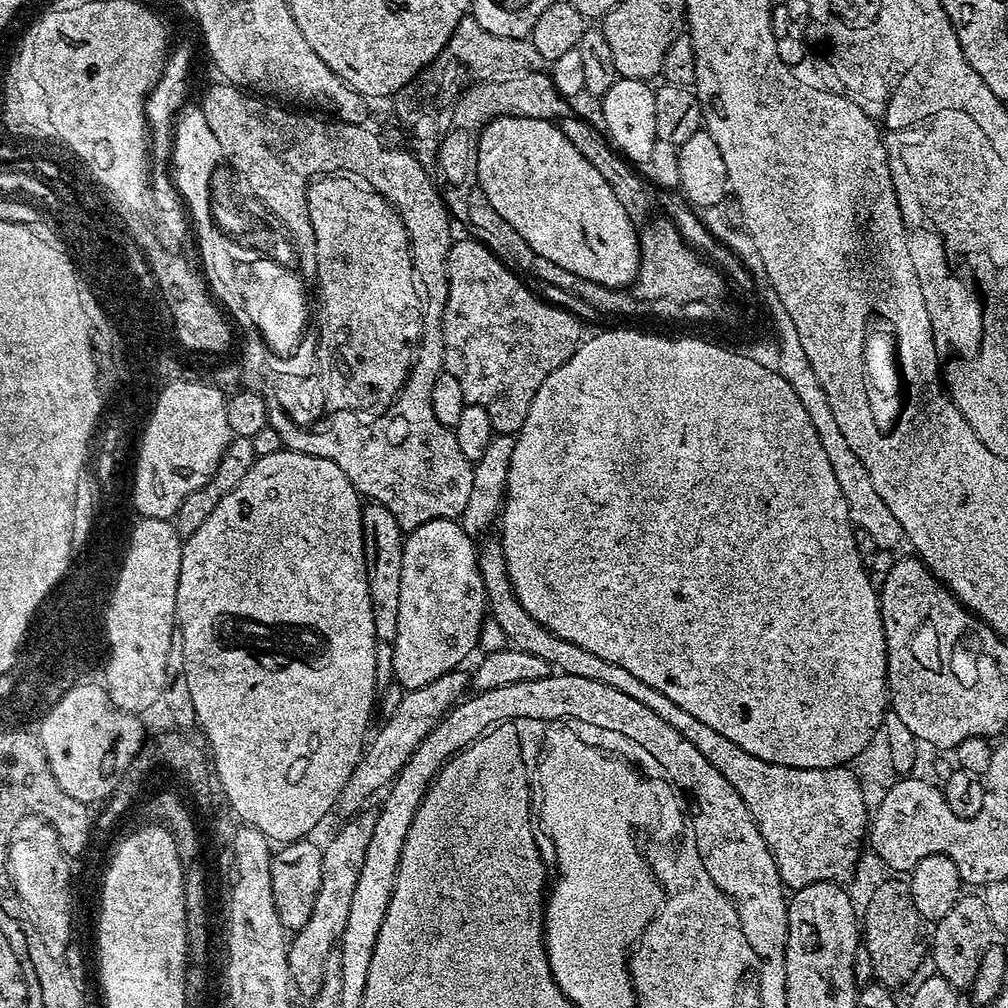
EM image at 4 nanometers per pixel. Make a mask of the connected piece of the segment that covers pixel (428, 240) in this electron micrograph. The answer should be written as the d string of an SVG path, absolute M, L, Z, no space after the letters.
M227 82L219 83L205 94L202 107L210 129L221 143L223 152L232 152L232 148L248 148L248 144L254 144L254 142L295 144L296 148L300 148L299 164L296 164L296 156L293 156L292 172L288 172L288 176L276 176L276 180L272 180L272 184L292 184L292 188L300 188L300 184L309 184L316 175L343 172L355 174L367 187L374 188L378 194L385 196L399 212L408 231L408 241L412 243L412 269L416 272L419 283L422 285L423 295L426 297L426 303L423 305L424 334L419 348L416 349L412 369L408 372L408 381L404 383L404 389L396 395L395 402L379 413L373 419L375 421L372 424L360 422L361 419L357 413L352 411L338 411L329 413L324 421L322 434L320 432L304 434L302 426L294 424L294 416L302 416L302 414L282 414L286 410L282 406L286 400L278 396L274 398L272 394L274 382L266 382L266 380L289 380L291 377L306 380L313 377L316 370L304 368L304 364L310 364L310 362L302 362L301 354L298 354L293 360L284 358L278 360L277 357L266 352L267 344L259 336L246 342L247 345L242 350L242 358L239 357L238 360L242 371L243 387L247 391L258 393L266 402L268 422L281 435L289 451L314 454L315 457L326 458L334 462L350 478L361 497L386 506L390 514L394 514L398 526L403 528L405 533L414 531L426 522L457 519L466 510L466 501L470 499L470 489L474 487L474 474L472 473L473 461L468 460L466 454L462 454L455 431L442 422L438 422L438 414L434 414L432 405L434 382L438 382L440 373L444 371L444 329L442 325L444 311L448 305L448 252L454 243L452 220L448 217L451 216L450 209L444 205L444 199L440 197L440 190L436 187L433 173L421 164L407 147L404 147L405 149L391 148L390 145L383 144L364 124L351 124L335 118L325 118L323 115L313 114L308 110L293 110L291 107L281 106L276 102L267 104L264 101L267 99L251 91Z

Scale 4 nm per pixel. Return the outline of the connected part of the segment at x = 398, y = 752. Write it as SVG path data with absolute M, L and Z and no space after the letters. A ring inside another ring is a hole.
M467 671L442 672L438 678L426 682L426 686L409 688L404 697L396 704L396 709L388 716L388 721L367 741L358 766L354 766L354 774L350 774L350 782L342 790L338 801L339 811L355 814L369 803L368 800L376 791L387 789L396 775L406 766L410 754L418 750L418 742L434 730L447 712L452 711L461 700L465 699L470 688L470 676ZM373 739L373 740L372 740ZM380 788L380 789L379 789ZM368 800L368 801L367 801Z

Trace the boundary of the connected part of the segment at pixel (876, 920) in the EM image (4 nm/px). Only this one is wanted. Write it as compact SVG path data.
M900 878L892 879L896 880L882 881L873 890L868 905L862 908L862 948L868 951L868 964L876 975L873 977L885 988L896 990L899 984L911 985L917 979L916 971L926 964L930 932L924 929L926 921L918 914L918 906L914 906L907 883Z

